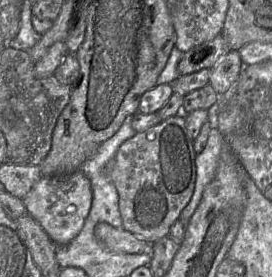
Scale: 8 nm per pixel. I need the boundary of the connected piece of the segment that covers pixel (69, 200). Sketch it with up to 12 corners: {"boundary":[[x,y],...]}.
{"boundary":[[80,170],[41,177],[22,198],[56,246],[83,228],[92,204]]}

